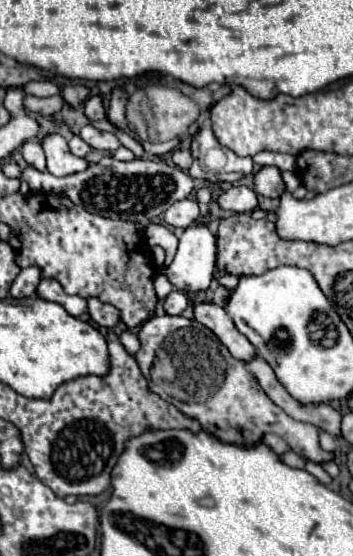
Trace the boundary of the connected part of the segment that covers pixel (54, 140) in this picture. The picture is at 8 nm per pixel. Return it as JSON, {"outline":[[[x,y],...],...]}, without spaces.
{"outline":[[[48,135],[42,141],[44,153],[46,153],[46,161],[48,161],[48,171],[52,175],[70,175],[70,173],[78,173],[82,169],[88,167],[86,159],[74,157],[68,149],[68,143],[64,137],[60,135]]]}

